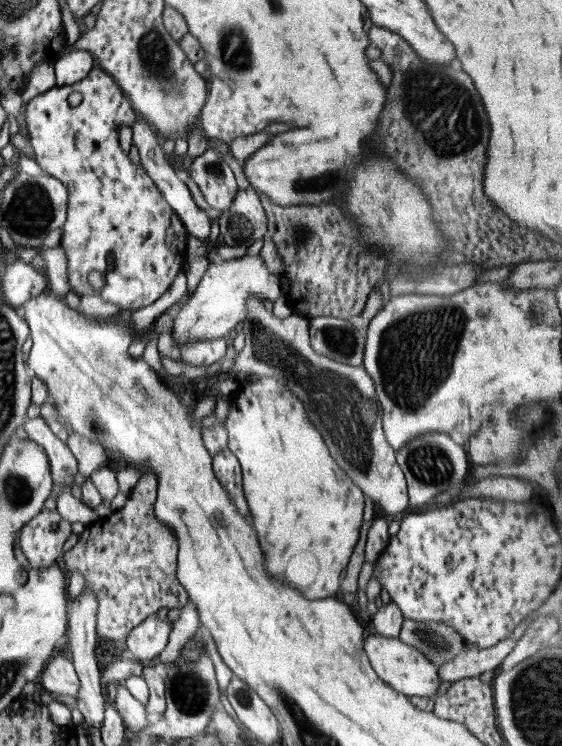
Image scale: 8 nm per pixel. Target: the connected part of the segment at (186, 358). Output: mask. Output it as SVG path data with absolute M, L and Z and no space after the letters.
M224 338L204 340L180 347L180 359L190 366L209 367L220 362L226 355L227 344Z

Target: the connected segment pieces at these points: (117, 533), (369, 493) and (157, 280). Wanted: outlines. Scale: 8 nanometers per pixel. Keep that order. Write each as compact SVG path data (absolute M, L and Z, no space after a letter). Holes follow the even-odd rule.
M146 471L138 480L138 483L132 488L126 503L120 509L113 511L112 514L106 517L99 517L94 520L90 526L84 526L78 528L79 538L76 545L62 555L59 565L63 569L64 578L68 579L74 570L79 570L84 576L84 589L86 591L93 591L98 598L98 613L96 613L96 628L97 634L103 638L109 638L116 642L126 640L128 633L136 626L138 626L143 620L146 620L148 616L155 614L160 608L178 608L181 609L186 603L188 603L189 596L186 590L181 586L180 581L177 579L177 552L179 549L178 541L176 541L176 535L172 533L172 529L166 527L162 521L158 521L158 517L154 514L153 505L157 498L157 486L158 481L156 475L152 471Z
M248 295L246 299L247 318L243 319L242 328L246 335L246 344L242 351L237 354L233 368L228 375L238 377L240 372L254 373L258 377L276 378L277 382L283 383L292 394L296 394L310 418L310 422L319 430L324 438L324 445L329 449L332 459L336 464L355 482L356 486L364 492L367 498L372 498L377 506L380 506L390 517L395 517L406 511L410 504L408 496L408 484L404 472L400 466L396 466L396 452L384 436L382 417L384 410L378 400L373 379L367 374L362 366L350 366L336 360L328 359L317 354L311 348L309 340L309 320L298 315L290 315L288 318L278 319L277 316L268 312L260 299Z
M96 65L80 82L54 86L29 100L25 113L32 157L44 172L62 181L67 188L68 212L66 222L60 228L59 245L66 252L71 291L84 296L97 294L104 302L119 306L121 311L136 311L156 302L185 266L188 232L142 164L132 163L128 153L120 146L120 127L132 128L138 116L114 77ZM71 92L82 94L78 106L70 106L68 96ZM92 270L98 270L105 276L105 284L97 292L88 282L88 274Z

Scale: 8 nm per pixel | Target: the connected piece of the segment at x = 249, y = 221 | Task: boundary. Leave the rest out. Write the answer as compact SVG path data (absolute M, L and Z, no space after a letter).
M254 189L238 190L232 205L217 219L222 245L248 248L267 231L267 214L259 193Z

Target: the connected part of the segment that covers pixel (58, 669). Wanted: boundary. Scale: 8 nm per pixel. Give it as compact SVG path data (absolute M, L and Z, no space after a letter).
M62 652L48 659L41 678L42 688L50 693L68 694L74 697L80 689L80 680L78 680L74 664L70 656Z

